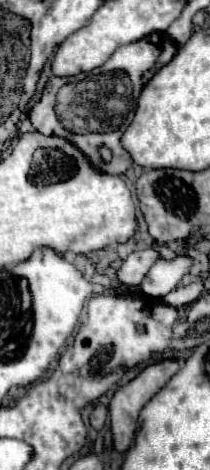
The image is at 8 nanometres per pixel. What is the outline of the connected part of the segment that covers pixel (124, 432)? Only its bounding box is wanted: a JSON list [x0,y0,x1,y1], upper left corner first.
[110,360,180,452]

